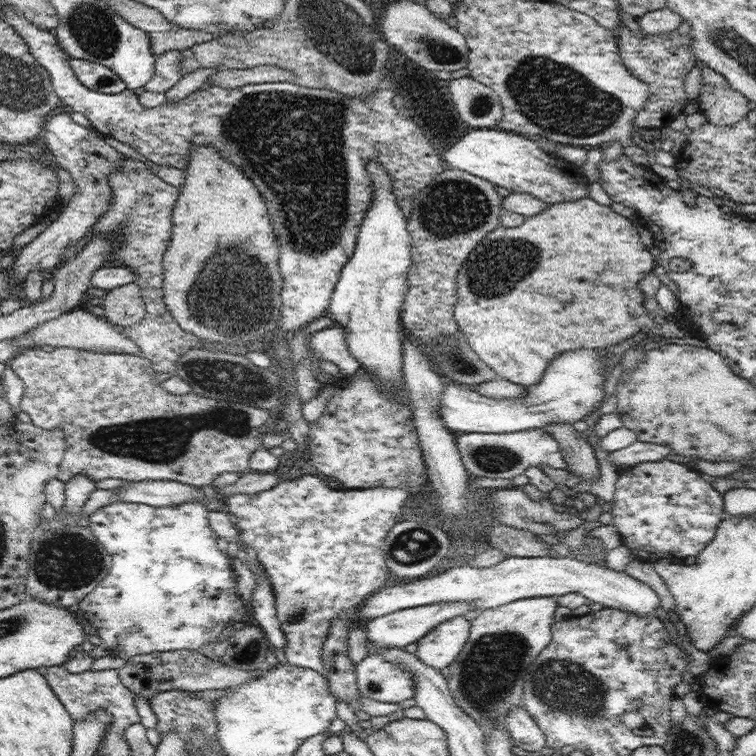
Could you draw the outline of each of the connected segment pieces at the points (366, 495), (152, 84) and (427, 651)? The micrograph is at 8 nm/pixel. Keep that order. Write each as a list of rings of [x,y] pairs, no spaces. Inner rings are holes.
[[[305,474],[299,476],[294,480],[284,478],[278,485],[274,486],[270,490],[264,490],[264,492],[258,492],[258,494],[234,494],[224,499],[225,510],[233,517],[233,520],[240,531],[239,543],[241,545],[250,546],[255,552],[260,565],[264,567],[267,576],[272,584],[273,592],[275,594],[275,604],[277,610],[278,620],[281,622],[280,626],[282,631],[286,633],[286,639],[288,639],[288,646],[284,649],[286,662],[303,666],[304,668],[311,668],[316,672],[319,672],[328,679],[328,673],[322,663],[321,652],[323,649],[324,641],[328,637],[328,631],[330,631],[330,625],[332,625],[332,619],[336,617],[344,617],[345,619],[352,612],[356,612],[360,605],[364,605],[364,601],[370,597],[370,594],[375,590],[386,587],[386,580],[388,578],[388,566],[386,566],[386,560],[382,556],[384,540],[388,531],[394,528],[394,523],[402,520],[402,512],[404,511],[406,499],[410,497],[410,491],[402,488],[388,488],[388,487],[374,487],[365,489],[333,489],[328,486],[328,482],[320,479],[317,475]]]
[[[170,50],[156,57],[154,74],[152,78],[145,84],[146,92],[166,92],[172,88],[182,78],[179,70],[179,64],[182,62],[182,52],[178,50]]]
[[[464,615],[442,621],[417,641],[415,654],[424,664],[446,670],[466,644],[470,627],[471,622]]]

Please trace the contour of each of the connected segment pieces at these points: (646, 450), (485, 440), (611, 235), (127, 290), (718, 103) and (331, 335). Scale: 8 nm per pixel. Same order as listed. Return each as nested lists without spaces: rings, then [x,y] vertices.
[[[637,439],[634,444],[622,448],[622,450],[615,450],[610,452],[610,459],[612,463],[616,463],[616,467],[620,471],[628,466],[636,465],[641,462],[656,462],[666,459],[668,454],[674,454],[670,448],[660,444],[652,444]]]
[[[534,428],[509,433],[466,432],[457,434],[456,446],[470,476],[475,478],[509,478],[524,474],[530,466],[548,465],[568,468],[558,442],[543,429]]]
[[[584,197],[576,199],[574,202],[566,201],[562,204],[547,205],[547,207],[540,213],[531,217],[526,217],[526,220],[515,227],[505,226],[499,224],[490,234],[486,234],[476,248],[470,252],[468,258],[464,260],[465,264],[457,275],[457,302],[455,305],[454,318],[458,324],[459,330],[463,334],[472,350],[497,374],[498,377],[505,378],[511,383],[522,385],[523,387],[532,387],[538,384],[548,368],[548,364],[568,352],[568,350],[580,350],[580,348],[609,348],[612,344],[618,345],[618,342],[638,334],[638,332],[646,333],[647,335],[657,337],[676,337],[684,333],[677,325],[658,325],[652,315],[644,307],[644,294],[638,288],[638,282],[648,274],[653,272],[656,267],[654,264],[658,258],[649,251],[640,241],[640,235],[636,232],[634,224],[614,212],[608,206],[598,204],[592,198]]]
[[[132,282],[113,288],[104,297],[104,318],[118,328],[130,327],[145,316],[145,303],[141,288]]]
[[[699,64],[702,70],[702,84],[699,98],[699,111],[714,125],[733,125],[746,119],[751,100],[734,90],[733,86],[712,68]]]
[[[336,325],[325,328],[313,334],[308,346],[316,355],[316,364],[319,366],[322,360],[332,361],[340,369],[338,379],[350,380],[361,371],[362,364],[350,354],[343,338],[343,329]]]

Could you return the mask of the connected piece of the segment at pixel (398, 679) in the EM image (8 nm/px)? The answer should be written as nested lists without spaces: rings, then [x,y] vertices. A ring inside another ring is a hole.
[[[382,653],[368,654],[356,665],[355,672],[359,692],[374,700],[397,704],[408,698],[414,698],[414,694],[416,694],[414,675],[410,671],[406,671],[402,665],[398,665],[394,661],[386,661]]]

